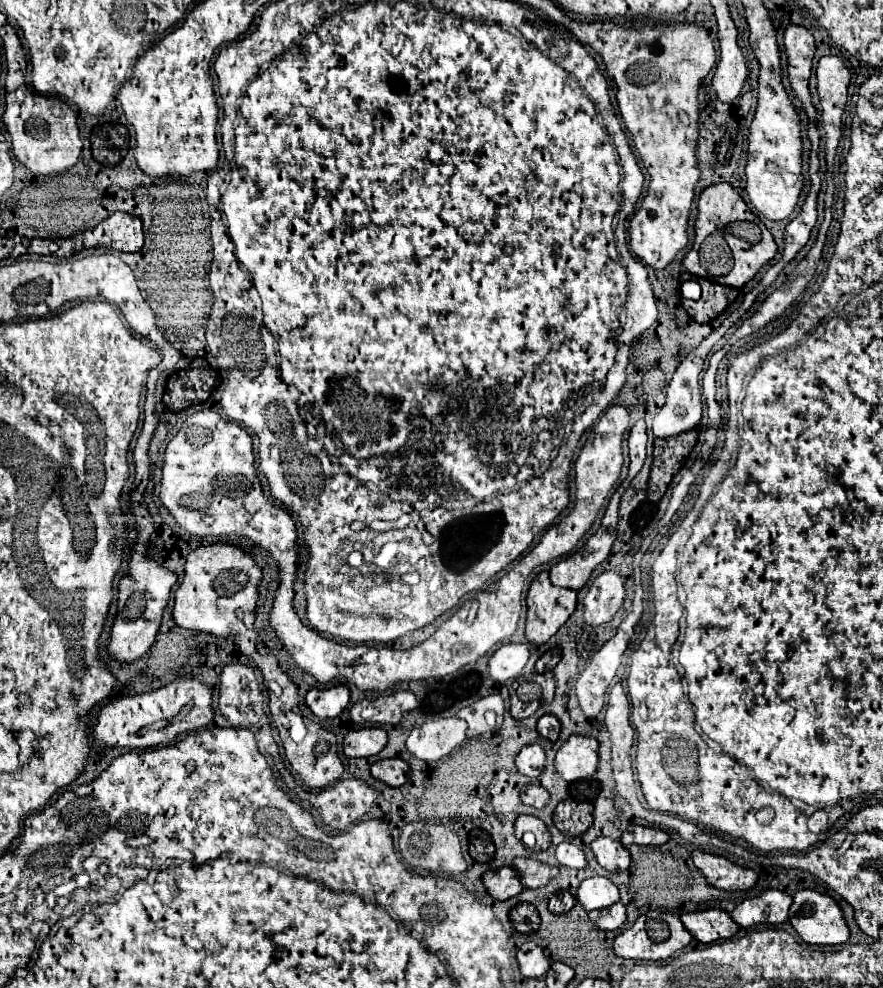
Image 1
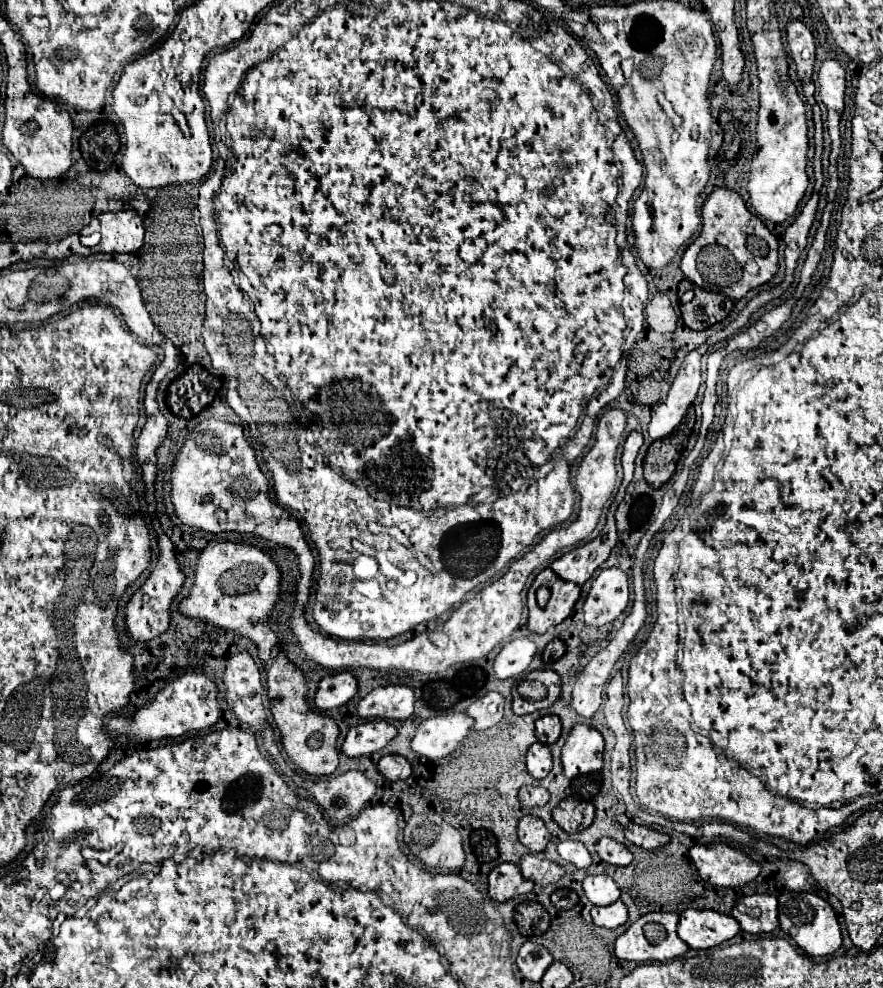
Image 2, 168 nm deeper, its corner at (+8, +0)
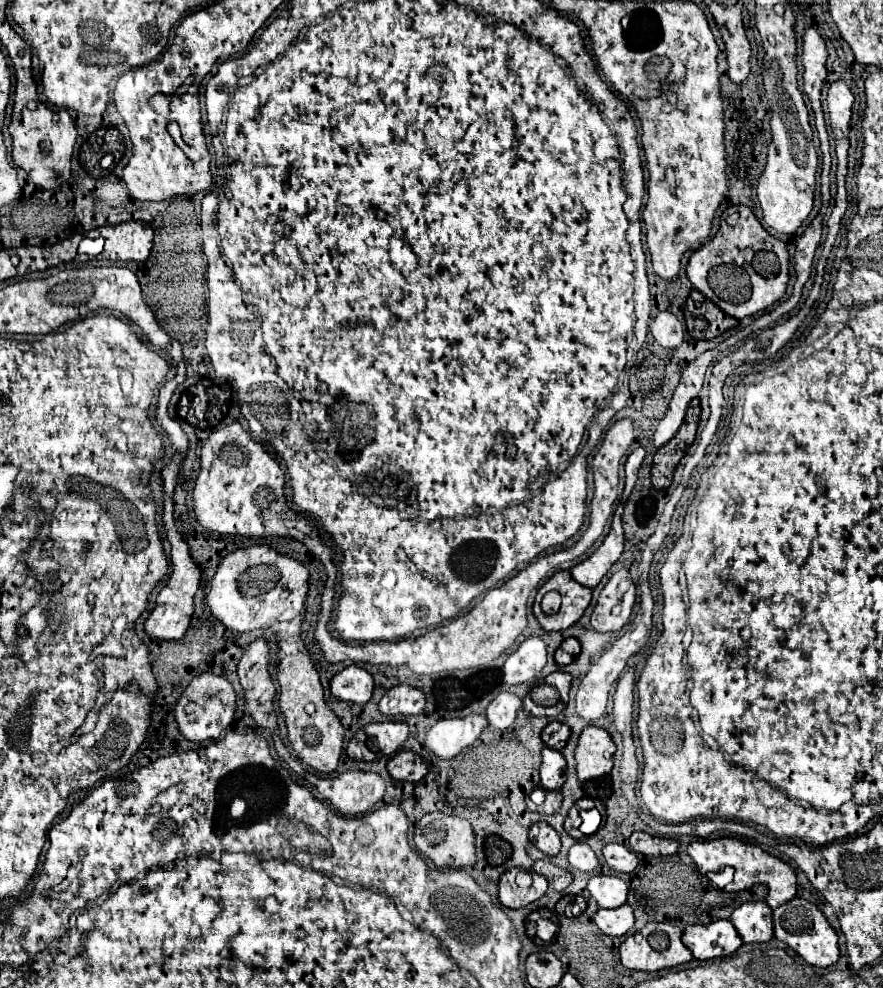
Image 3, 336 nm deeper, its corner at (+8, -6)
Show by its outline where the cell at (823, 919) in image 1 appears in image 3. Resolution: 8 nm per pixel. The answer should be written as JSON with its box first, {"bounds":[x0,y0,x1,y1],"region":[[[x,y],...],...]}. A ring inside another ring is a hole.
{"bounds":[774,899,838,967],"region":[[[790,899],[788,903],[774,909],[774,937],[790,945],[806,963],[816,967],[830,967],[838,961],[838,935],[832,925],[826,921],[824,913],[806,899]]]}

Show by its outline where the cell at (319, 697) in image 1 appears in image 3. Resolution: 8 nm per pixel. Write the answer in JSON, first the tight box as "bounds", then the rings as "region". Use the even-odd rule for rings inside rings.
{"bounds":[330,665,374,705],"region":[[[358,665],[346,667],[330,681],[330,697],[344,703],[356,705],[368,703],[368,699],[372,697],[372,689],[374,689],[372,675]]]}

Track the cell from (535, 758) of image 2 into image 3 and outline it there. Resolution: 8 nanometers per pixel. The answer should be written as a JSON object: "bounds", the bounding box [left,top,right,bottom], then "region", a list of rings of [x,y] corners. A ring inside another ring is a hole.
{"bounds":[540,749,566,789],"region":[[[542,749],[542,765],[540,765],[540,785],[544,789],[558,789],[564,783],[562,771],[566,769],[566,761],[560,751]]]}

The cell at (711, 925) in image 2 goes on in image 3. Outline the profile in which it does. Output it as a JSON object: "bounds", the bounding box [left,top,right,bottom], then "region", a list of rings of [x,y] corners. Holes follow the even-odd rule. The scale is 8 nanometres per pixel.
{"bounds":[682,919,742,961],"region":[[[718,919],[708,925],[688,925],[682,933],[682,943],[696,959],[708,961],[734,953],[742,945],[742,937],[728,919]]]}

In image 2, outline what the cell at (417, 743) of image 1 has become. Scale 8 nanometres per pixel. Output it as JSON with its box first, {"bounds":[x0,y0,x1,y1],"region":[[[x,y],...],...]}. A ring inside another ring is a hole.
{"bounds":[412,713,474,759],"region":[[[466,713],[430,717],[420,723],[412,739],[412,749],[430,759],[442,759],[450,755],[458,747],[458,743],[468,735],[472,721],[474,719]]]}

